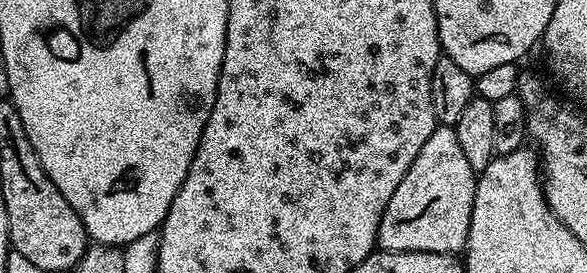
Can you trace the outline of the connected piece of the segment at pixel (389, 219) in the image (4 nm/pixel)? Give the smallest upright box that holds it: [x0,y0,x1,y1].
[377,125,478,255]

